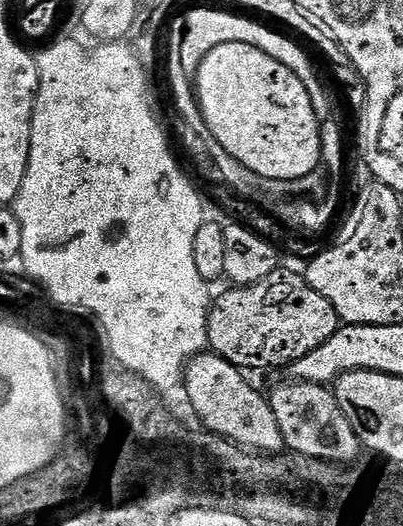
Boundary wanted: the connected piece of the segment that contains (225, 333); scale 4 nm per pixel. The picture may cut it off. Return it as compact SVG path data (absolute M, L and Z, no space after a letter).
M276 270L273 274L269 274L265 278L261 278L261 282L256 284L245 284L242 286L228 287L228 292L223 292L214 297L211 302L211 309L207 315L207 342L212 353L227 359L233 366L248 370L248 368L283 368L286 369L293 362L297 362L301 358L305 358L305 354L309 354L309 350L317 350L317 346L321 346L321 342L325 342L329 338L333 338L335 331L341 327L341 321L337 310L333 310L333 306L325 298L321 298L321 294L317 294L317 290L313 290L313 286L309 286L306 279L302 275L299 276L295 272L283 272L284 270Z

